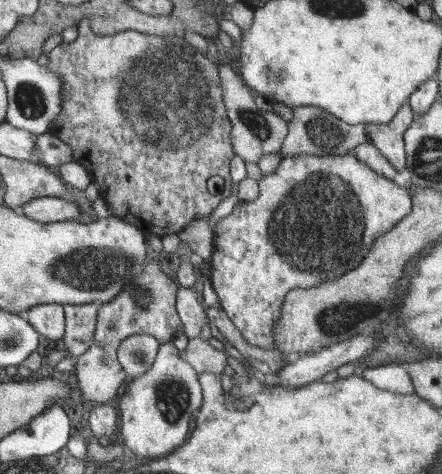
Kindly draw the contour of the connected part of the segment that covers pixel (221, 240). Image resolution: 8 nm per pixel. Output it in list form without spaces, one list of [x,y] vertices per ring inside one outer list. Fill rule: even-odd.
[[[354,152],[345,155],[299,155],[284,157],[275,173],[263,176],[259,181],[259,195],[253,201],[236,204],[233,211],[219,219],[214,228],[212,244],[212,261],[210,277],[212,288],[218,295],[220,307],[227,312],[235,327],[251,345],[257,347],[274,347],[275,325],[279,324],[283,305],[293,288],[317,287],[326,279],[327,273],[311,273],[309,261],[295,259],[283,249],[281,237],[281,200],[299,183],[315,175],[323,179],[329,173],[329,181],[341,178],[347,185],[347,195],[353,203],[359,203],[363,215],[363,237],[357,245],[357,255],[353,261],[361,261],[370,250],[372,243],[387,233],[399,221],[402,221],[412,210],[412,196],[409,190],[399,186],[392,179],[387,179],[373,171],[365,162],[359,161]],[[281,251],[281,255],[277,253]]]

